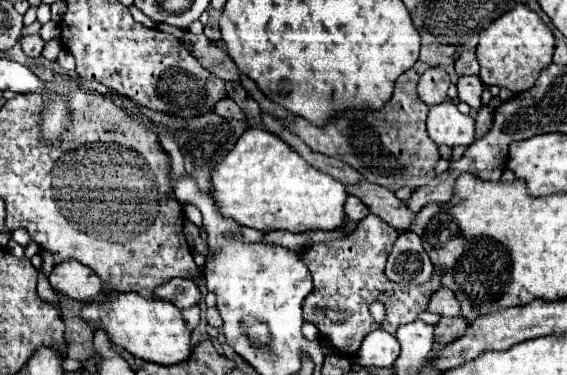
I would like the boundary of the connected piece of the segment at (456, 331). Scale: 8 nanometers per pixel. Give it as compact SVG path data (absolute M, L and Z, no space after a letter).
M460 315L458 317L442 317L436 325L434 325L434 339L438 343L452 343L454 339L462 337L468 329L468 319L462 319Z

